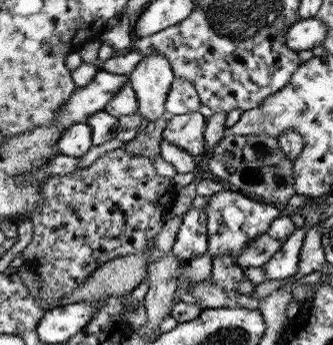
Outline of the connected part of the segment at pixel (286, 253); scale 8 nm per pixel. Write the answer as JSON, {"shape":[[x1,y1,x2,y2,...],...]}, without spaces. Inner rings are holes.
{"shape":[[305,222,302,228,296,228,289,239,282,243,281,250,262,265,268,280,285,279,294,275,298,270,299,251,303,247,305,233,307,233,308,229,309,224,307,222]]}

